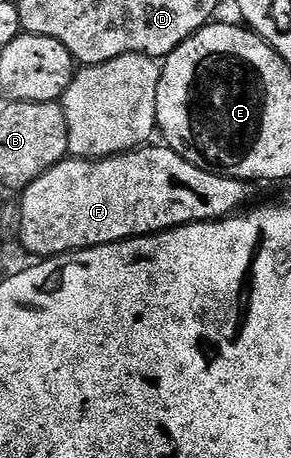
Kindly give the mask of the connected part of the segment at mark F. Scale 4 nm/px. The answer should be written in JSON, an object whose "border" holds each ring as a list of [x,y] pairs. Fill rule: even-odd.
{"border":[[[144,145],[134,151],[126,151],[123,155],[111,155],[107,159],[77,159],[68,157],[57,165],[53,165],[37,181],[33,181],[28,187],[22,188],[23,200],[17,203],[19,208],[19,238],[18,242],[31,257],[54,257],[57,255],[69,255],[72,251],[84,251],[90,247],[100,247],[106,243],[119,243],[122,239],[139,239],[143,235],[155,235],[159,231],[168,231],[174,227],[184,227],[190,223],[208,223],[214,219],[226,219],[246,208],[252,202],[250,182],[233,177],[225,177],[217,173],[209,173],[181,157],[176,151],[172,151],[166,145]]]}

